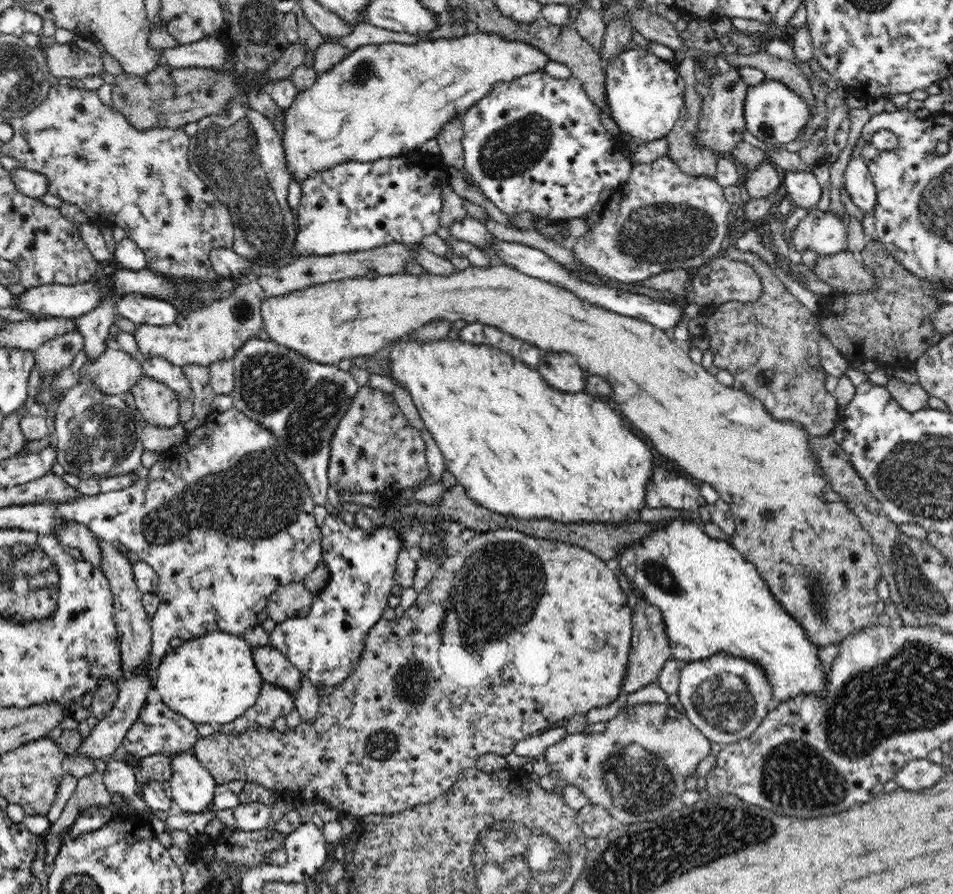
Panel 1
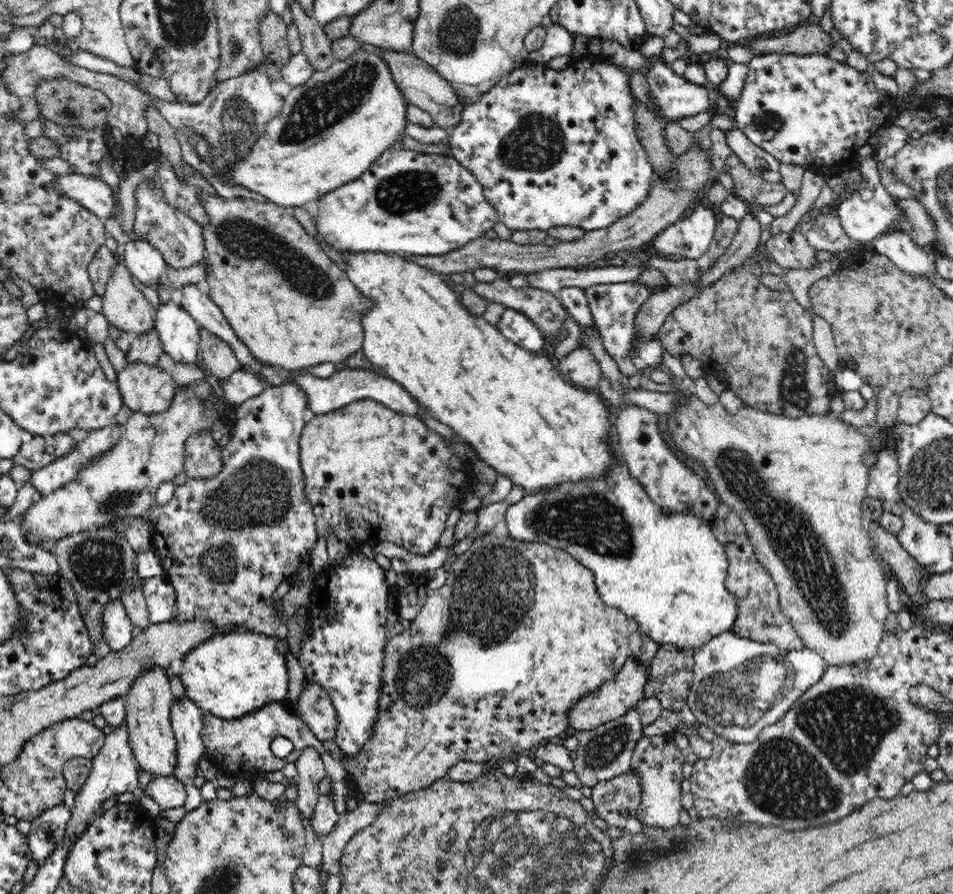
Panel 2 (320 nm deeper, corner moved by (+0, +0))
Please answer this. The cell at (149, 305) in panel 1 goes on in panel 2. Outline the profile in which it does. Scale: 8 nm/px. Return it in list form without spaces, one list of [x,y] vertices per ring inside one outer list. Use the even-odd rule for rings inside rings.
[[[166,302],[155,312],[154,324],[164,352],[176,362],[195,364],[200,351],[200,329],[181,305]]]

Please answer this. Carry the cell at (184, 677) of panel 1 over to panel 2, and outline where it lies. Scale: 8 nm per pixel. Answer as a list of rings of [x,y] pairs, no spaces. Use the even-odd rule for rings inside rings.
[[[228,632],[204,640],[183,660],[180,679],[186,696],[195,702],[202,712],[224,719],[232,720],[250,714],[270,702],[284,702],[288,692],[288,669],[286,669],[285,652],[282,642],[276,637],[265,636],[254,632]]]

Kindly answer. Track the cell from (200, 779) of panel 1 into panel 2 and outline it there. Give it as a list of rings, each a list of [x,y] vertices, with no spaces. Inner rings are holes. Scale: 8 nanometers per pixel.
[[[186,694],[171,704],[171,725],[176,739],[177,764],[174,776],[183,783],[192,783],[198,762],[204,755],[202,740],[204,712]]]

